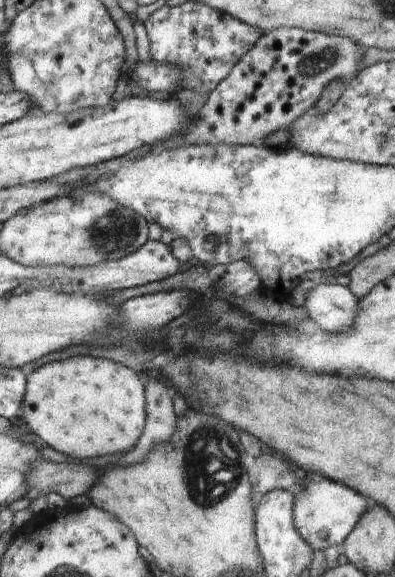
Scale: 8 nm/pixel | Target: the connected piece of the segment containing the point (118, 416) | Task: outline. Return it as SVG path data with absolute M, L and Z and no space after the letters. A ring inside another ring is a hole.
M69 356L32 371L22 408L31 432L57 452L74 458L127 452L137 444L146 424L145 394L137 374L123 364L91 356Z

